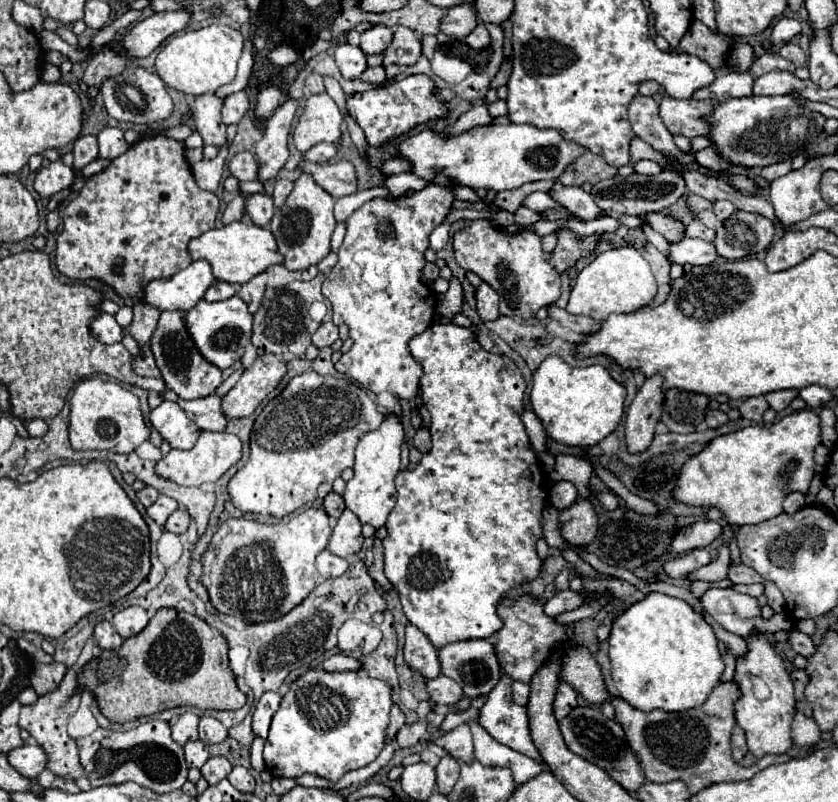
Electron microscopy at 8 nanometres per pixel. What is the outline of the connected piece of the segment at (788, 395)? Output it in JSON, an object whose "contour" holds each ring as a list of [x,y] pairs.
{"contour":[[[779,390],[779,392],[769,392],[769,394],[765,394],[765,400],[769,402],[769,406],[771,406],[773,410],[779,412],[779,410],[787,408],[795,396],[797,396],[797,390]]]}

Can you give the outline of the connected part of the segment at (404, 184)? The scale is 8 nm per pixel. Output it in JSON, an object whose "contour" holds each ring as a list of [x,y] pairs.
{"contour":[[[409,172],[409,174],[395,174],[395,176],[389,176],[389,178],[385,180],[385,188],[387,188],[393,196],[401,196],[401,194],[405,194],[405,192],[409,192],[409,190],[413,190],[413,192],[415,192],[415,190],[423,190],[427,184],[429,184],[427,180],[415,176],[413,172]]]}

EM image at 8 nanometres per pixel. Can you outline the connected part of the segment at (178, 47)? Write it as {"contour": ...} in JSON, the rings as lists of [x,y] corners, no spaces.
{"contour":[[[211,24],[207,28],[183,32],[171,38],[171,42],[167,42],[155,60],[155,72],[167,86],[191,96],[217,92],[217,88],[233,82],[241,48],[243,34],[239,30],[225,24]]]}

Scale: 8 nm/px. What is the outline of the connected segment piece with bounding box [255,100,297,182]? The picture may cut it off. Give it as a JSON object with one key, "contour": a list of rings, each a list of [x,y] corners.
{"contour":[[[285,100],[277,112],[267,120],[265,134],[257,142],[257,162],[259,162],[259,182],[267,182],[279,174],[289,158],[289,130],[297,110],[295,100]]]}

